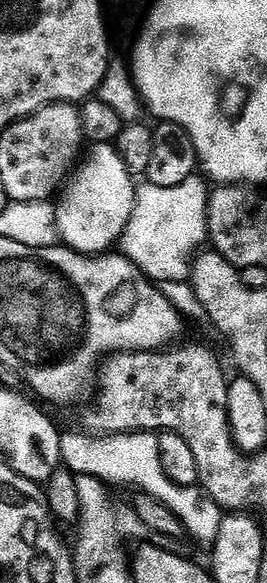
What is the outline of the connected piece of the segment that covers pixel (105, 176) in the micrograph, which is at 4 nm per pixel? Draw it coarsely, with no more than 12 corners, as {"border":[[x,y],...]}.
{"border":[[93,144],[57,200],[61,242],[103,254],[123,236],[136,185]]}

